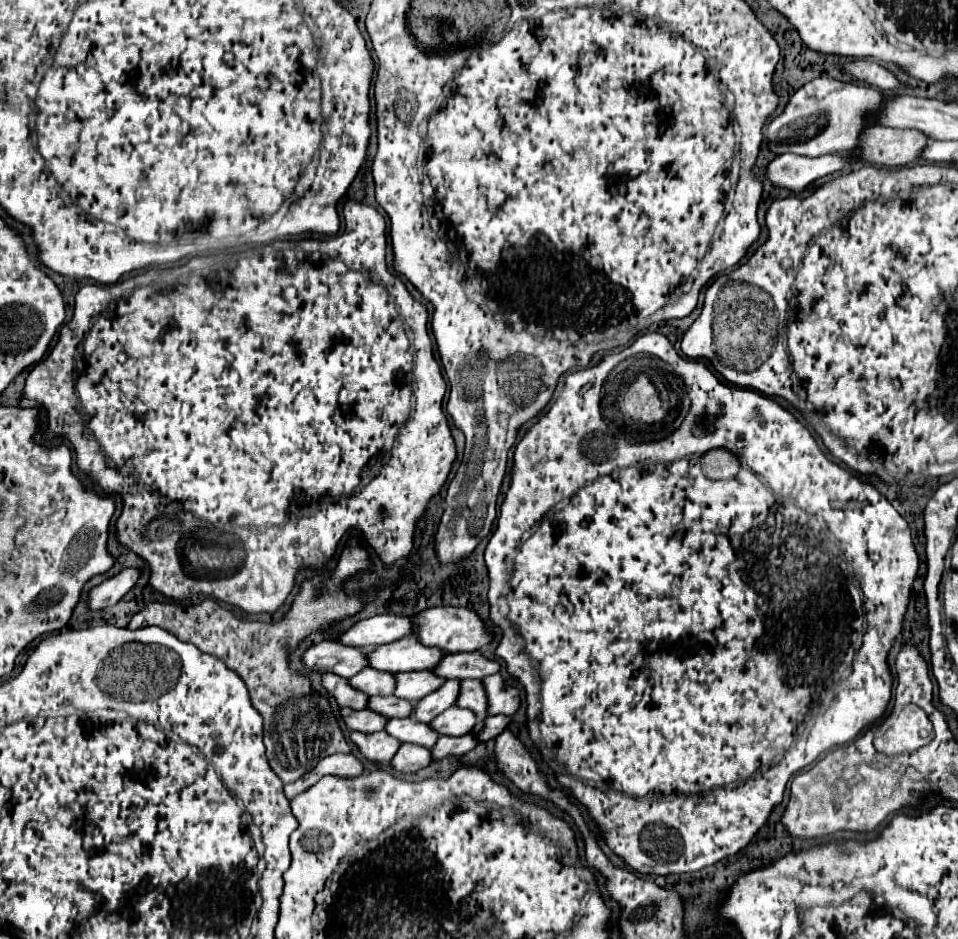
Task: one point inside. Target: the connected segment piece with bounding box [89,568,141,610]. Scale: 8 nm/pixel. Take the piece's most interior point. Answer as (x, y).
(113, 589)

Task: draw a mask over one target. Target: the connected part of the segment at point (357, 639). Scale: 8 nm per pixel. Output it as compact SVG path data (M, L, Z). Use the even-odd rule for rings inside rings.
M381 614L357 622L351 630L339 636L345 646L357 646L361 650L373 650L377 646L409 638L415 634L415 624L411 616Z

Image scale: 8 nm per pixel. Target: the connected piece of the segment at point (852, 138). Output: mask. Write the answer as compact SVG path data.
M815 78L799 88L783 114L775 116L765 126L765 142L775 154L801 154L801 156L823 156L831 152L853 150L859 146L861 134L877 122L877 116L887 102L889 94L873 86L859 86L853 82Z

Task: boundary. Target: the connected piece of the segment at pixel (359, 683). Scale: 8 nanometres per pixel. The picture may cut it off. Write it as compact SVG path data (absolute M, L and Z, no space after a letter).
M367 668L367 670L361 670L359 674L355 674L351 678L351 684L369 696L375 696L375 694L387 696L387 694L393 694L393 690L395 690L395 674L385 672L385 670Z

